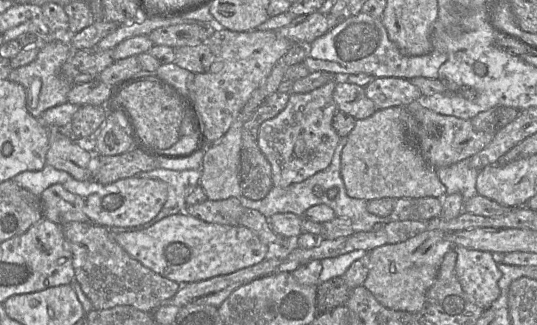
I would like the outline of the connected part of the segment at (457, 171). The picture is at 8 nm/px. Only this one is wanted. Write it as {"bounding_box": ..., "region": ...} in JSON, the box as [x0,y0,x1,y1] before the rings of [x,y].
{"bounding_box":[435,158,479,202],"region":[[[468,158],[450,166],[437,168],[435,172],[446,187],[446,195],[459,193],[466,202],[478,194],[476,179],[479,170],[469,166]]]}

